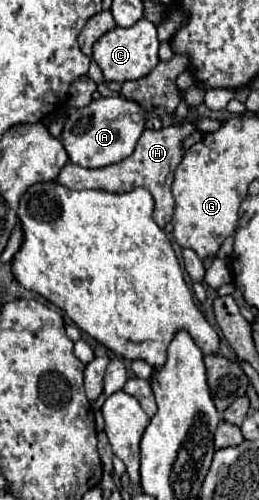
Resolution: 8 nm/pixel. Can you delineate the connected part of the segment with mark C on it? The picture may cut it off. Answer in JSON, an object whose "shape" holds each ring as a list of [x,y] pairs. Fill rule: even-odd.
{"shape":[[[141,18],[135,26],[131,28],[113,28],[107,34],[103,34],[95,44],[93,44],[93,60],[99,64],[103,76],[107,82],[127,82],[127,80],[139,80],[147,76],[159,62],[157,56],[159,40],[157,40],[157,28],[153,22],[147,18]]]}

